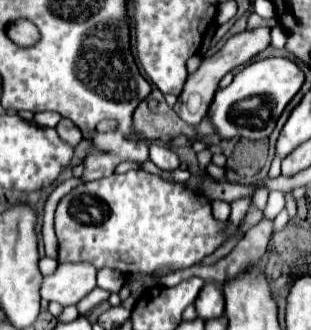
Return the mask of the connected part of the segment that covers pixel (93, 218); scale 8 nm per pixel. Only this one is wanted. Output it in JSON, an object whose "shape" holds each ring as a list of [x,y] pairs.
{"shape":[[[144,170],[112,174],[74,188],[56,208],[54,230],[60,264],[90,262],[96,268],[120,270],[126,276],[158,274],[164,266],[172,272],[190,268],[238,236],[238,226],[212,216],[206,198]]]}

